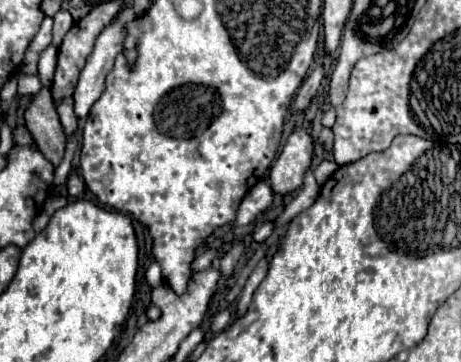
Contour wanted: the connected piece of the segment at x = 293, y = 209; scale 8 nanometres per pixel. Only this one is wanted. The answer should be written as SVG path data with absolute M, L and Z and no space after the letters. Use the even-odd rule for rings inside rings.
M309 169L307 175L305 175L305 183L303 183L299 195L297 195L297 197L283 209L283 213L275 219L275 229L287 225L295 215L299 215L303 209L311 207L311 205L315 203L315 197L317 197L317 195L319 195L319 185L317 185L317 181L315 181L315 177L313 177L313 171Z

